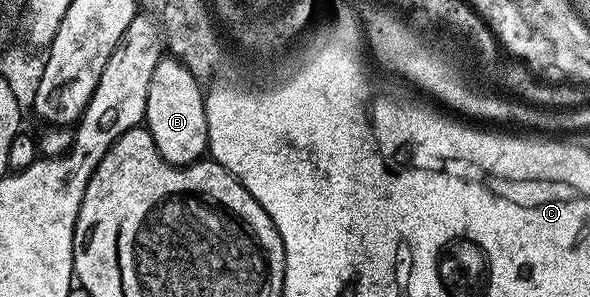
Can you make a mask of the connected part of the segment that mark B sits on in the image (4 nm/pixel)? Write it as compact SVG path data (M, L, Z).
M162 58L154 66L150 90L146 94L144 124L154 138L158 154L168 164L195 164L208 152L208 127L204 98L206 92L182 61Z

